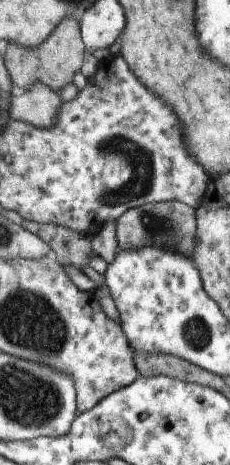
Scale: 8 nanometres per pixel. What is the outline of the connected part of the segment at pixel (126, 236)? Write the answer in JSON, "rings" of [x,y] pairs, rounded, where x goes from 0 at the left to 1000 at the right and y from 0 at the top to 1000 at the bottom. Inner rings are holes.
{"rings":[[[787,432],[626,439],[561,449],[522,465],[504,482],[513,533],[687,523],[696,529],[765,538],[839,557],[848,497],[857,490],[852,449]]]}

